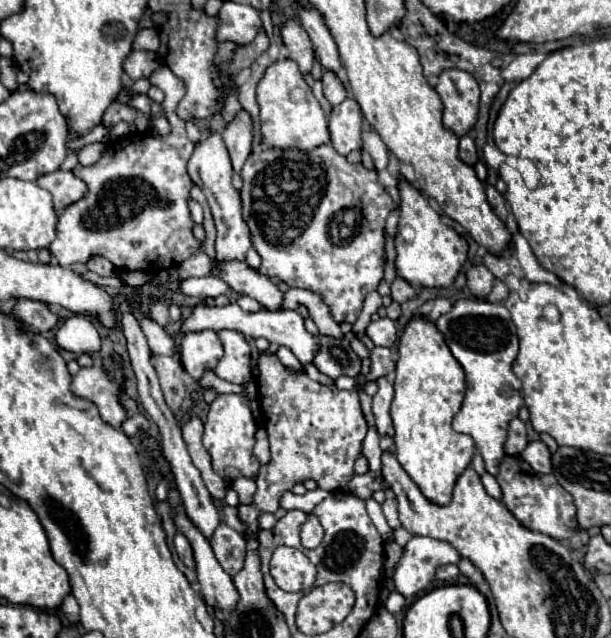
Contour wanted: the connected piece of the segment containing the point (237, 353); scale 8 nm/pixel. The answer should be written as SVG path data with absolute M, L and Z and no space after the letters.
M220 331L218 333L222 345L224 345L224 357L216 365L214 373L230 383L248 383L252 379L252 367L250 367L250 345L238 331Z

